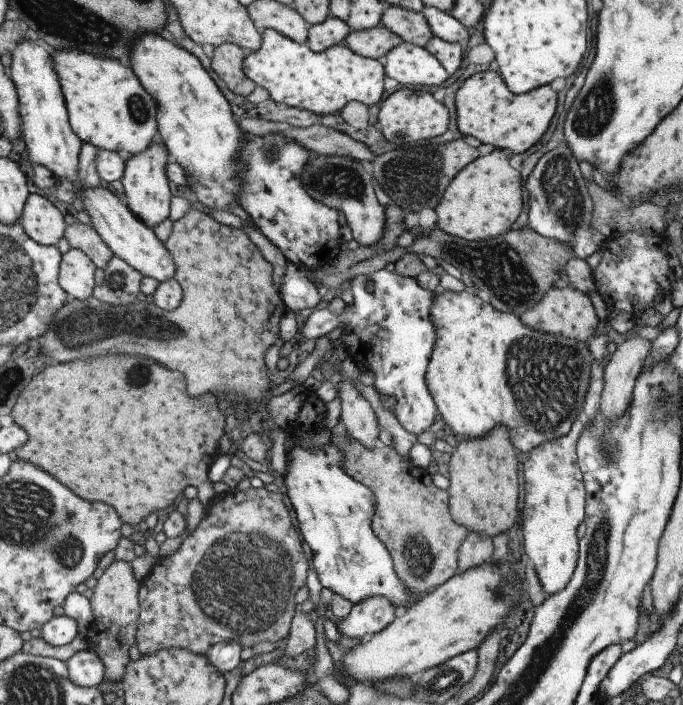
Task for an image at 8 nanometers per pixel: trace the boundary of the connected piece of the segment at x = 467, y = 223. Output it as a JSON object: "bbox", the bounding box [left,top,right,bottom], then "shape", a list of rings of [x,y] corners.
{"bbox":[436,149,522,241],"shape":[[[500,149],[476,158],[448,184],[436,205],[438,226],[444,232],[470,241],[482,241],[506,234],[522,212],[522,178],[509,162],[510,155]]]}

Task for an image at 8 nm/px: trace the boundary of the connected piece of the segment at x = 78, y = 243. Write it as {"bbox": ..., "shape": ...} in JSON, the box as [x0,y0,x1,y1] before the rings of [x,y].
{"bbox":[64,222,115,269],"shape":[[[82,222],[68,224],[64,237],[70,242],[71,247],[87,254],[98,269],[106,268],[115,256],[98,232],[88,224]]]}

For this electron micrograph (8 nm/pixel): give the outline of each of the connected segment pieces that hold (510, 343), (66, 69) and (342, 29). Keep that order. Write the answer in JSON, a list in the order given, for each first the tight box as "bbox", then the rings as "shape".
[{"bbox":[425,290,598,456],"shape":[[[466,290],[460,293],[436,291],[436,306],[432,308],[432,324],[436,326],[436,348],[425,374],[437,412],[445,422],[448,441],[462,438],[478,440],[494,432],[498,426],[508,428],[510,442],[520,456],[536,450],[536,446],[568,434],[574,420],[583,413],[592,372],[598,369],[588,347],[589,341],[552,335],[525,326],[514,314],[496,310]]]},{"bbox":[52,48,157,158],"shape":[[[76,48],[55,49],[52,62],[60,76],[70,127],[83,144],[119,152],[128,158],[144,152],[157,138],[156,102],[128,66],[122,66],[118,60],[78,52]]]},{"bbox":[306,15,352,52],"shape":[[[330,15],[328,20],[324,20],[321,24],[310,25],[306,44],[312,52],[324,52],[332,46],[346,45],[346,38],[350,32],[352,30],[346,22]]]}]

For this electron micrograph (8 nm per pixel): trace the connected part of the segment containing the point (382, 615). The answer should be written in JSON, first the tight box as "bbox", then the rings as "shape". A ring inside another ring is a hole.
{"bbox":[335,596,397,640],"shape":[[[370,596],[362,604],[353,604],[350,614],[338,619],[335,624],[346,638],[360,640],[381,632],[396,617],[397,612],[392,608],[390,600],[384,596]]]}

